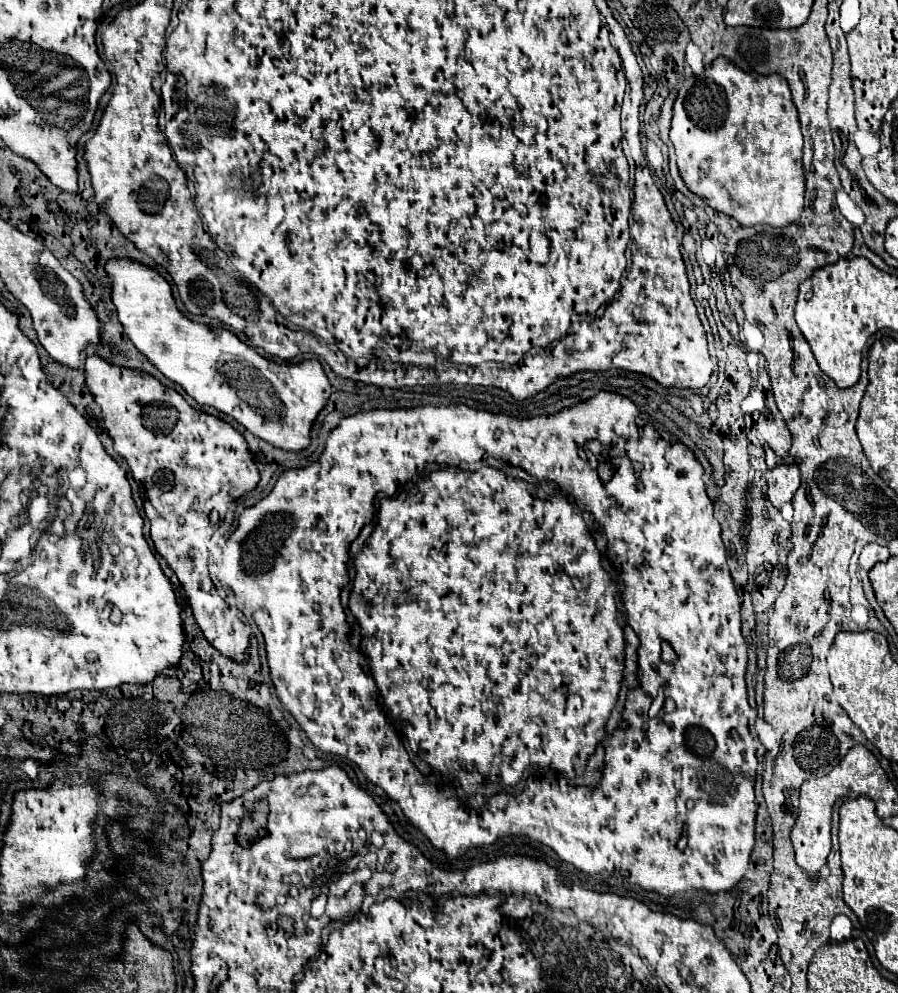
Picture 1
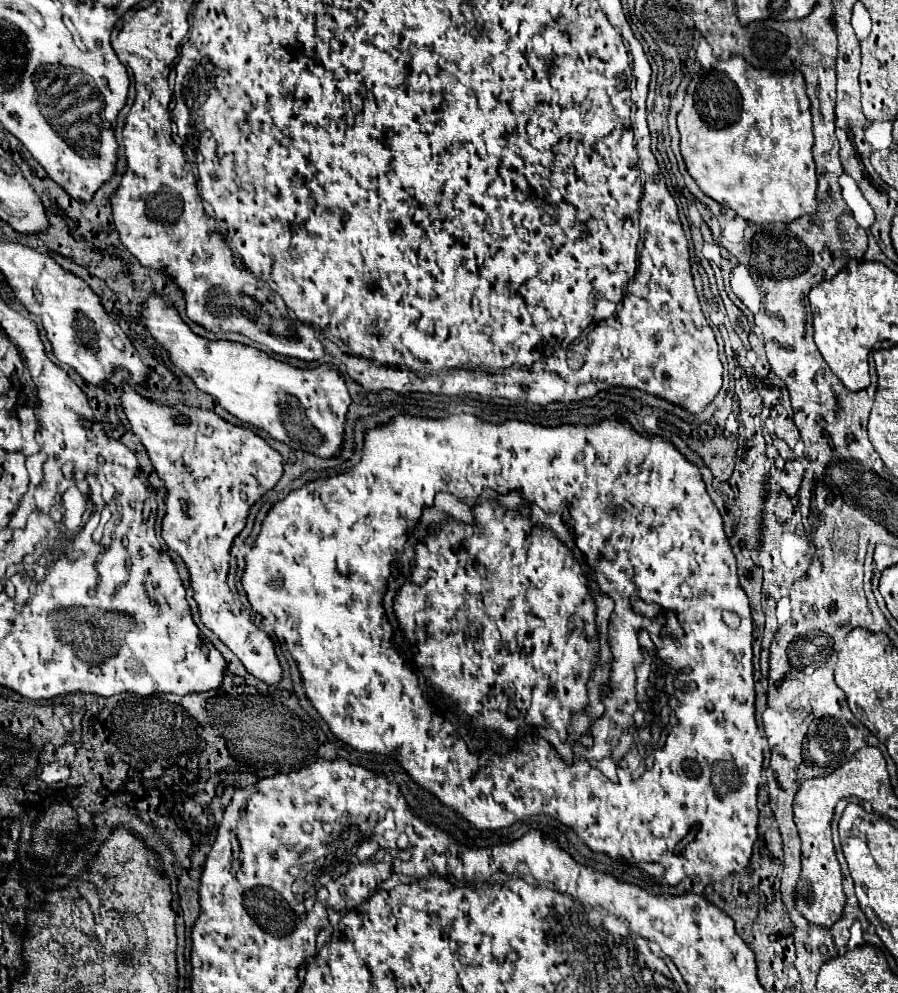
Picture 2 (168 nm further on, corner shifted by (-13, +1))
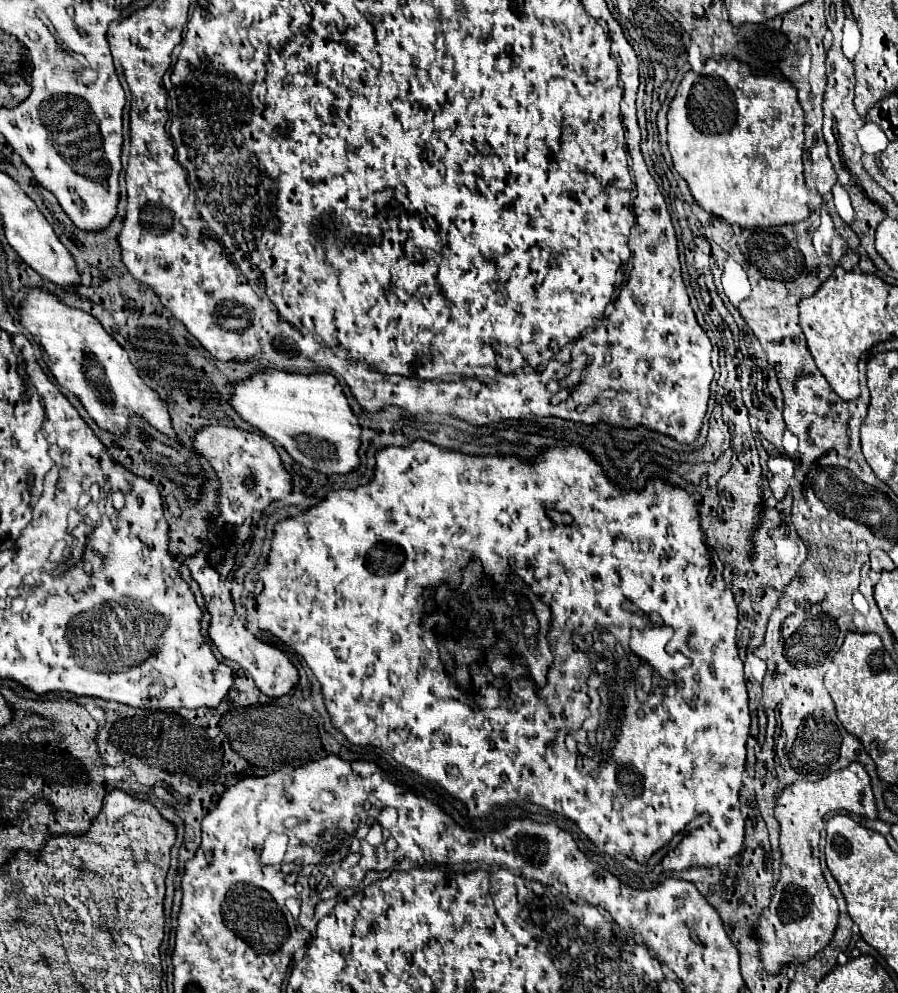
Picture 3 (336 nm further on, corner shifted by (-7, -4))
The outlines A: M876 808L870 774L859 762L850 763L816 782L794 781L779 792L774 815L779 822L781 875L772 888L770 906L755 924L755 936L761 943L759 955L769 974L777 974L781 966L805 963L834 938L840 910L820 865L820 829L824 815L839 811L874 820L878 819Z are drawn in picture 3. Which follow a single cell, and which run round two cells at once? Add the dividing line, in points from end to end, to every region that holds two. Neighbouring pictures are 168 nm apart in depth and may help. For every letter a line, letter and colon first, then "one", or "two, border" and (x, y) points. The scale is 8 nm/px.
A: one

